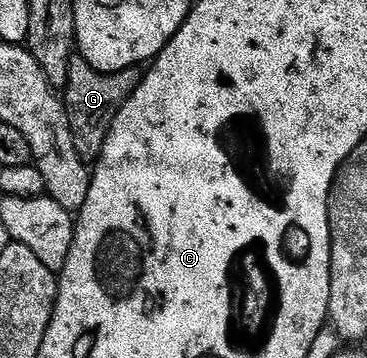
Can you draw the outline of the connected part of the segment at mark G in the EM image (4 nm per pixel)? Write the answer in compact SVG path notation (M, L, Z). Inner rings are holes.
M76 55L71 58L65 86L65 92L67 92L67 97L65 93L65 108L71 134L80 157L98 158L113 119L117 119L121 107L131 98L133 91L137 91L144 76L144 70L139 67L123 69L119 73L98 73L84 57Z

